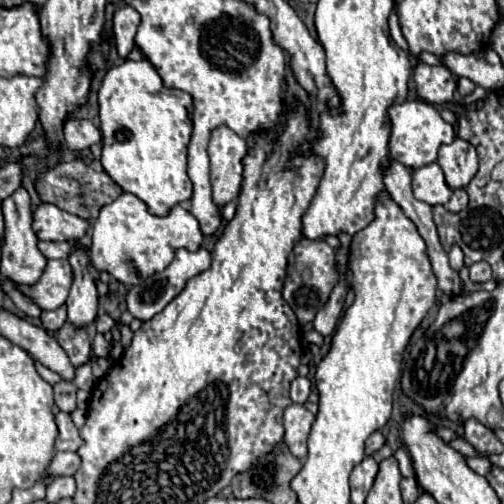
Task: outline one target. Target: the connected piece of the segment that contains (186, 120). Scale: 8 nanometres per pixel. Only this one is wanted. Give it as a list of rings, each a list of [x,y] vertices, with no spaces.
[[[125,60],[107,70],[99,88],[99,120],[103,134],[101,164],[129,194],[141,198],[149,212],[167,216],[173,206],[193,194],[187,176],[187,146],[193,132],[193,98],[163,86],[149,60]]]

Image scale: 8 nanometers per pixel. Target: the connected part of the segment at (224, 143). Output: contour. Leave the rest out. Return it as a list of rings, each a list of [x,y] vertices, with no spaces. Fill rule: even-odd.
[[[219,126],[213,130],[209,140],[211,158],[211,186],[213,200],[225,206],[237,200],[243,184],[243,158],[249,154],[249,142],[237,136],[231,128]]]

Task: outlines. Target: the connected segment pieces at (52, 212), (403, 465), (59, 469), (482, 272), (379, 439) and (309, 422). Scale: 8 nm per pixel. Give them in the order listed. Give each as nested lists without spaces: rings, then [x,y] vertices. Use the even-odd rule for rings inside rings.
[[[41,204],[33,214],[33,230],[45,242],[77,242],[89,234],[89,222],[55,204]]]
[[[399,448],[399,450],[395,452],[395,458],[397,458],[399,468],[401,468],[401,474],[403,474],[405,478],[415,476],[415,474],[413,474],[413,464],[411,464],[411,458],[409,458],[409,454],[407,454],[403,448]]]
[[[59,452],[53,456],[51,464],[49,464],[49,474],[51,476],[73,476],[77,472],[77,468],[81,466],[81,458],[73,452]]]
[[[477,262],[469,268],[471,282],[489,282],[491,280],[491,268],[487,262]]]
[[[373,432],[373,434],[367,438],[367,442],[365,442],[365,454],[369,456],[369,454],[377,452],[377,450],[379,450],[383,444],[385,444],[383,434],[381,434],[381,432]]]
[[[291,404],[285,410],[283,426],[285,426],[285,444],[289,446],[291,454],[299,460],[307,456],[307,438],[311,432],[315,416],[303,404]]]

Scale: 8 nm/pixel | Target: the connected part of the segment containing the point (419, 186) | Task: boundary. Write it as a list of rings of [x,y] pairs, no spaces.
[[[427,164],[425,168],[413,170],[413,194],[415,198],[435,206],[445,204],[451,196],[451,188],[443,178],[443,170],[439,164]]]

